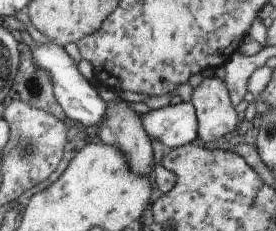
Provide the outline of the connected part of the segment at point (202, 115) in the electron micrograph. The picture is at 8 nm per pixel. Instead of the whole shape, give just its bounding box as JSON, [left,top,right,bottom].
[189,75,238,143]

